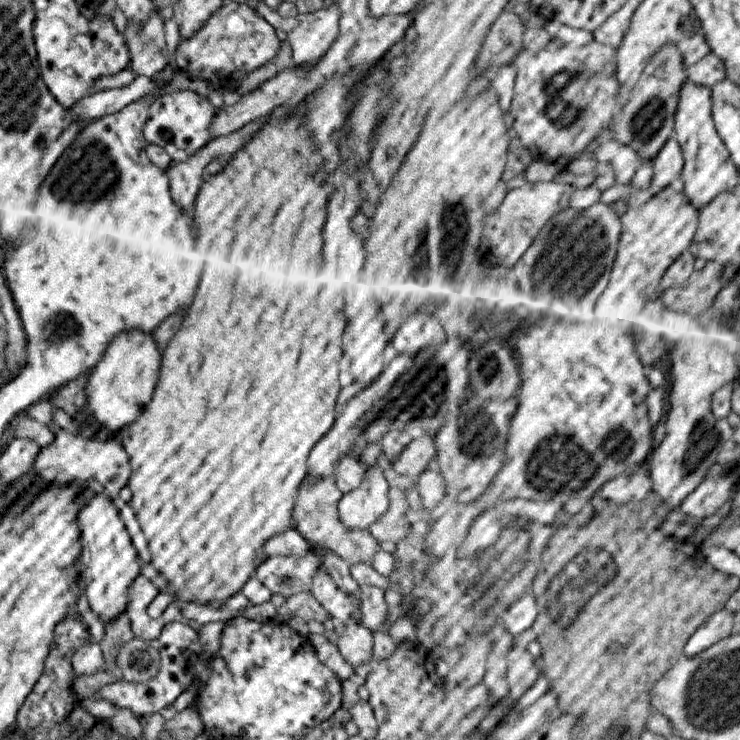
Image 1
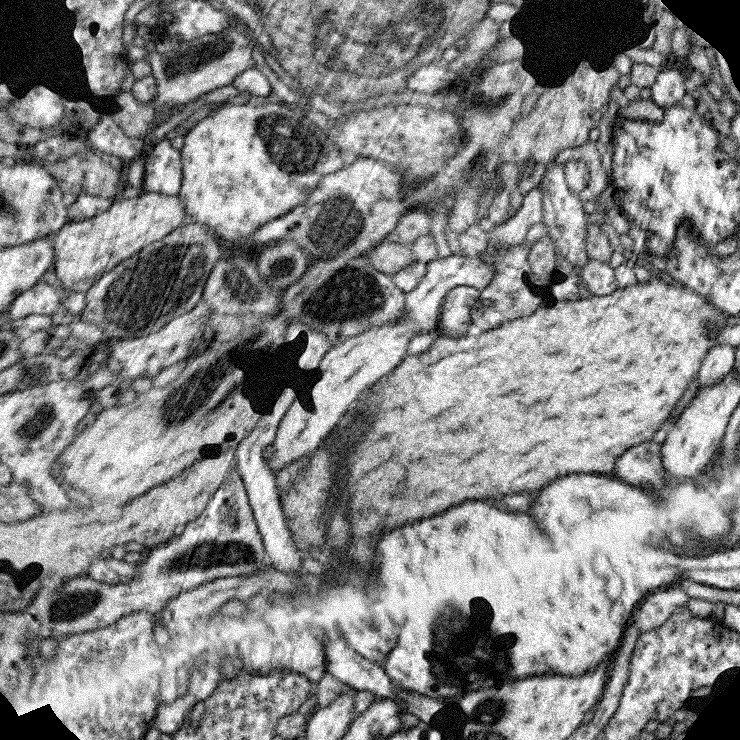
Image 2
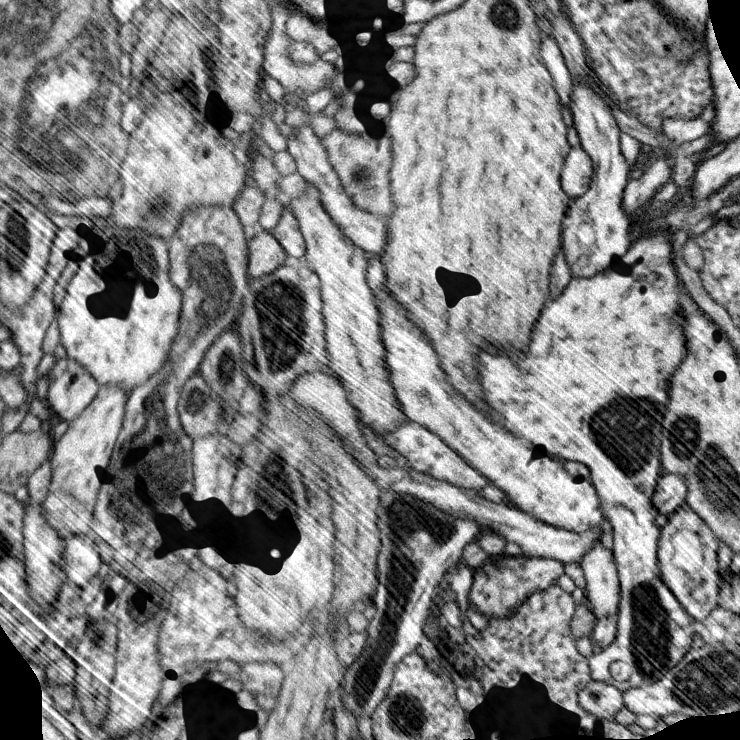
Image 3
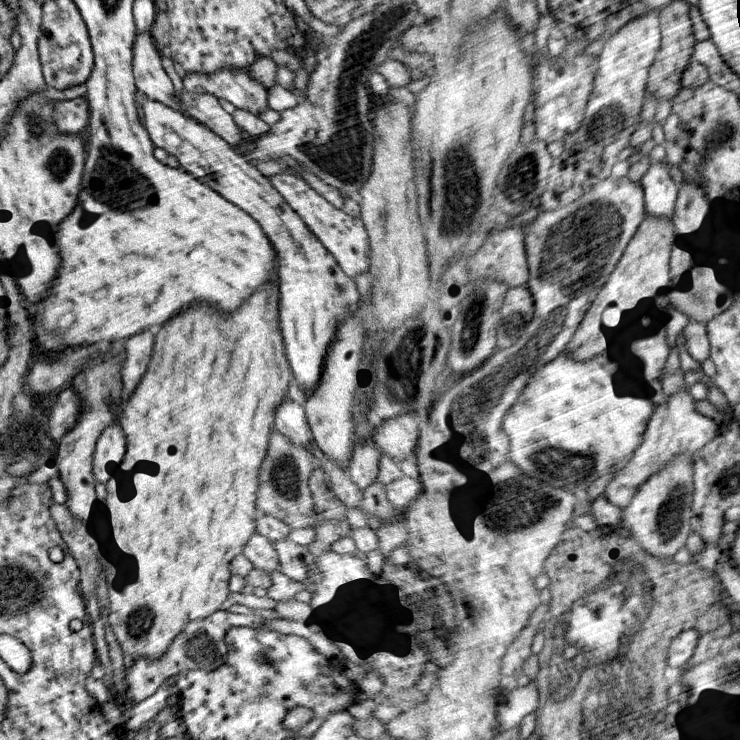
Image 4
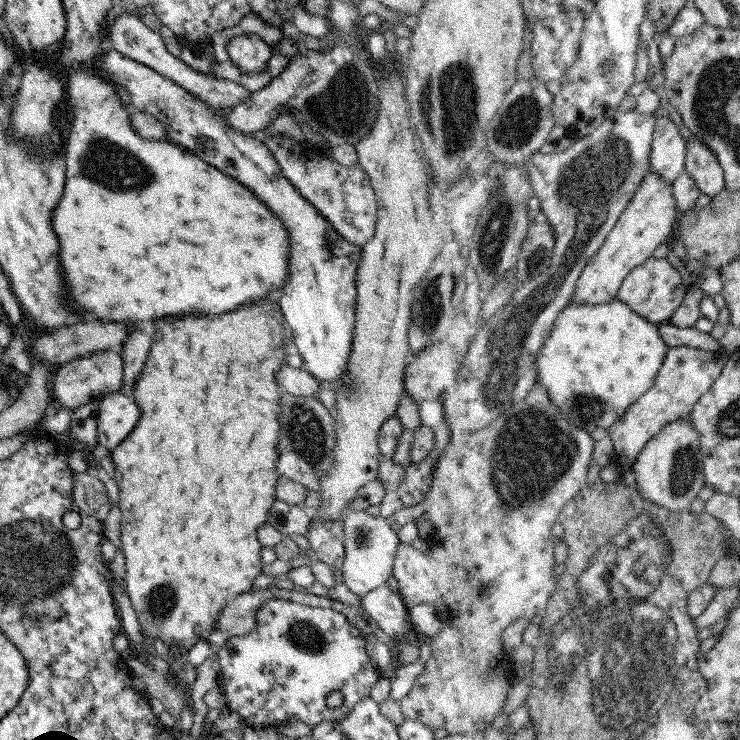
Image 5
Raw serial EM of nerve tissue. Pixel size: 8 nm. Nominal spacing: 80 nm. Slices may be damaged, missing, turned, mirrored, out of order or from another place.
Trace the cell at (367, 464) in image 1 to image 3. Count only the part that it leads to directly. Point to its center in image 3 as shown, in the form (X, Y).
(354, 346)

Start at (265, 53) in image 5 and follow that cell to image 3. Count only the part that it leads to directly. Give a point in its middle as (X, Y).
(500, 586)

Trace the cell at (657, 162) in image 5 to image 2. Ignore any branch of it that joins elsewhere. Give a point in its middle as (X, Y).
(38, 298)

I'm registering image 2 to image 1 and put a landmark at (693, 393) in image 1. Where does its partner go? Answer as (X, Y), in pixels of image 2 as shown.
(157, 111)

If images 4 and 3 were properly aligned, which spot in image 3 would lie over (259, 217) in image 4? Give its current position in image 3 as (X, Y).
(486, 428)

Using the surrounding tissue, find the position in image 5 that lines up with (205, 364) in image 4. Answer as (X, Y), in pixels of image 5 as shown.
(210, 345)

